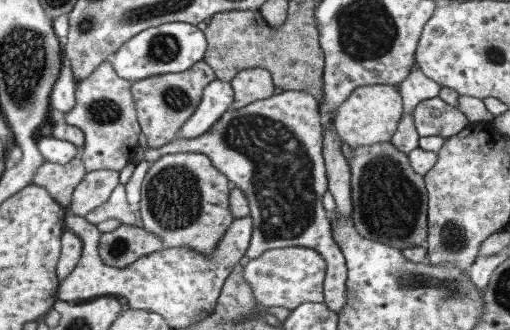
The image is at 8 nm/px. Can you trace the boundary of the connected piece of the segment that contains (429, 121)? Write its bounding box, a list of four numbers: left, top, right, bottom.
[412,96,468,138]

